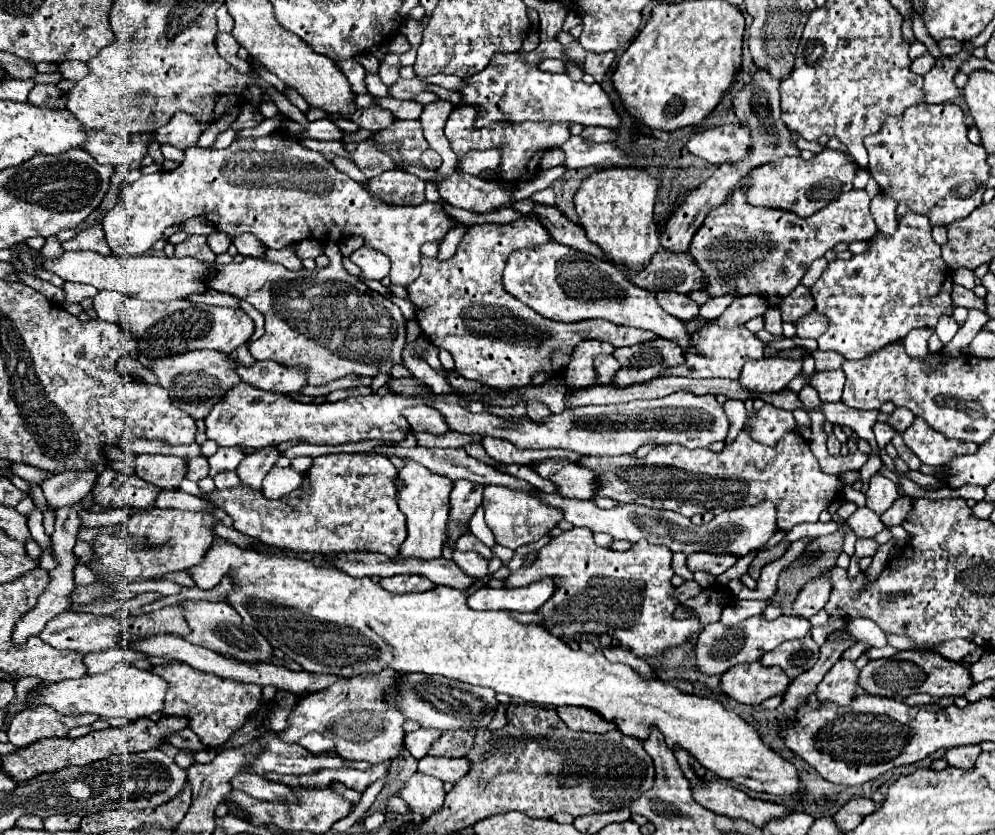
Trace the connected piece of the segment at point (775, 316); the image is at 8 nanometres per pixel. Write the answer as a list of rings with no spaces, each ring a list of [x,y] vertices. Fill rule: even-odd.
[[[769,308],[767,312],[765,312],[765,330],[767,332],[771,332],[771,334],[781,334],[781,330],[783,330],[783,322],[781,322],[781,312],[779,312],[779,308]]]

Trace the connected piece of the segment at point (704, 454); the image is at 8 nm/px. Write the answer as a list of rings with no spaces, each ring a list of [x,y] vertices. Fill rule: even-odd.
[[[745,430],[739,432],[739,436],[727,444],[719,454],[711,452],[709,448],[681,448],[677,444],[671,446],[655,446],[645,458],[633,458],[633,456],[587,456],[579,462],[583,468],[589,468],[597,472],[599,482],[603,484],[597,490],[597,496],[607,496],[617,502],[635,502],[635,504],[645,504],[649,508],[661,508],[661,510],[673,510],[683,516],[693,516],[693,514],[721,514],[731,508],[747,506],[747,504],[757,504],[761,500],[773,500],[777,506],[777,526],[781,530],[791,530],[797,524],[803,522],[817,522],[819,514],[829,508],[829,504],[841,494],[843,482],[839,476],[825,474],[819,468],[817,458],[813,456],[807,440],[801,438],[799,432],[789,432],[781,440],[781,444],[775,446],[765,446],[755,442]]]

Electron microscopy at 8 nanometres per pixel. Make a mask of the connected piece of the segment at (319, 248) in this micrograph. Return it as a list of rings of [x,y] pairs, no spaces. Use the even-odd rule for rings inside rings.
[[[303,240],[297,244],[297,256],[303,258],[317,258],[319,254],[323,254],[325,244],[321,244],[321,240]]]

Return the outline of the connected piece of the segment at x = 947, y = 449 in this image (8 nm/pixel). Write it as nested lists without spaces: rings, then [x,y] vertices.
[[[915,418],[915,422],[901,436],[923,464],[937,466],[937,468],[947,464],[955,456],[973,454],[979,448],[973,442],[945,438],[941,432],[935,432],[925,420],[919,418]]]

